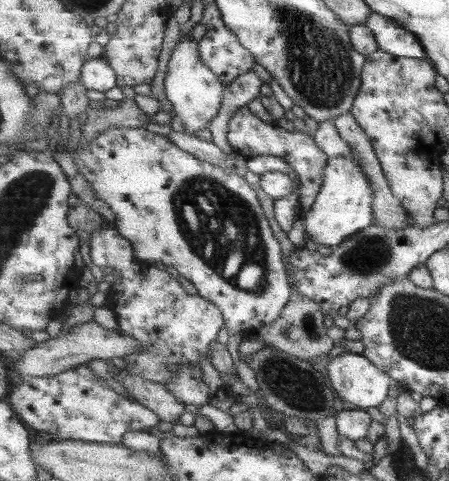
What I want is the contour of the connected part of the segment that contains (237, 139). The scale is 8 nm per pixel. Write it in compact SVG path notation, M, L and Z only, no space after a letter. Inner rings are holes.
M243 107L237 110L231 119L227 139L234 152L240 153L247 159L256 156L278 156L280 159L286 160L286 163L291 165L301 181L301 210L306 214L311 212L317 195L323 188L328 163L327 153L319 148L312 133L306 129L289 132L279 127L275 122L264 122L247 107Z

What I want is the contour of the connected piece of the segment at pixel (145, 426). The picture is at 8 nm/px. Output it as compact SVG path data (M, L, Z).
M79 365L57 376L21 378L10 394L10 404L34 434L49 433L53 440L120 445L125 433L147 431L160 418L131 396L123 397L105 384L87 365Z

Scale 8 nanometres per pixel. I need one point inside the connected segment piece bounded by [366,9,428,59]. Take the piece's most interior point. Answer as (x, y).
(392, 38)

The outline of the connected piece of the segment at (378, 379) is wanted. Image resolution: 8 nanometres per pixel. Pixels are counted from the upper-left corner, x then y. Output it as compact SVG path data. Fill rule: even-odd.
M345 352L337 355L331 359L327 368L330 385L335 392L344 400L353 403L360 409L379 408L387 400L387 396L389 396L392 388L398 390L399 387L407 392L407 388L403 384L393 380L364 354Z

